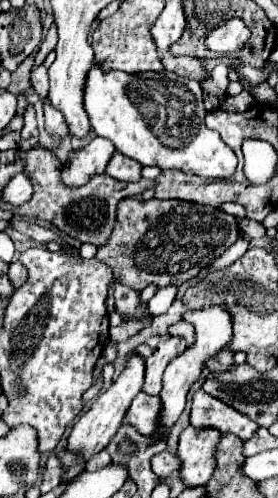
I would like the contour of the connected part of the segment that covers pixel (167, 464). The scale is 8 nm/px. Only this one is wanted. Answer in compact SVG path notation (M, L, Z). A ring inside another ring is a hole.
M162 451L162 453L158 453L158 455L152 457L152 471L154 471L160 479L168 477L170 473L174 473L174 471L178 471L178 469L180 469L178 457L170 455L168 451Z

